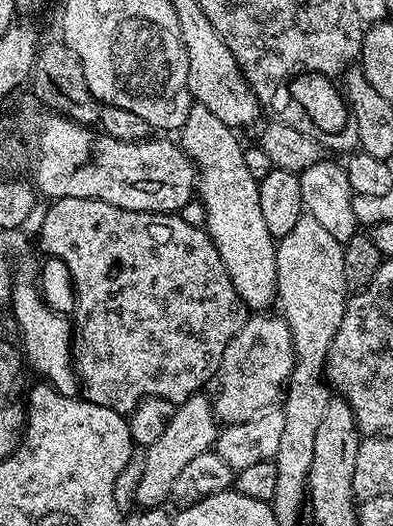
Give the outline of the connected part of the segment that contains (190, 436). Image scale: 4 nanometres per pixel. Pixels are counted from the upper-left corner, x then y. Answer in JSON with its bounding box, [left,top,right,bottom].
[135,393,218,509]

